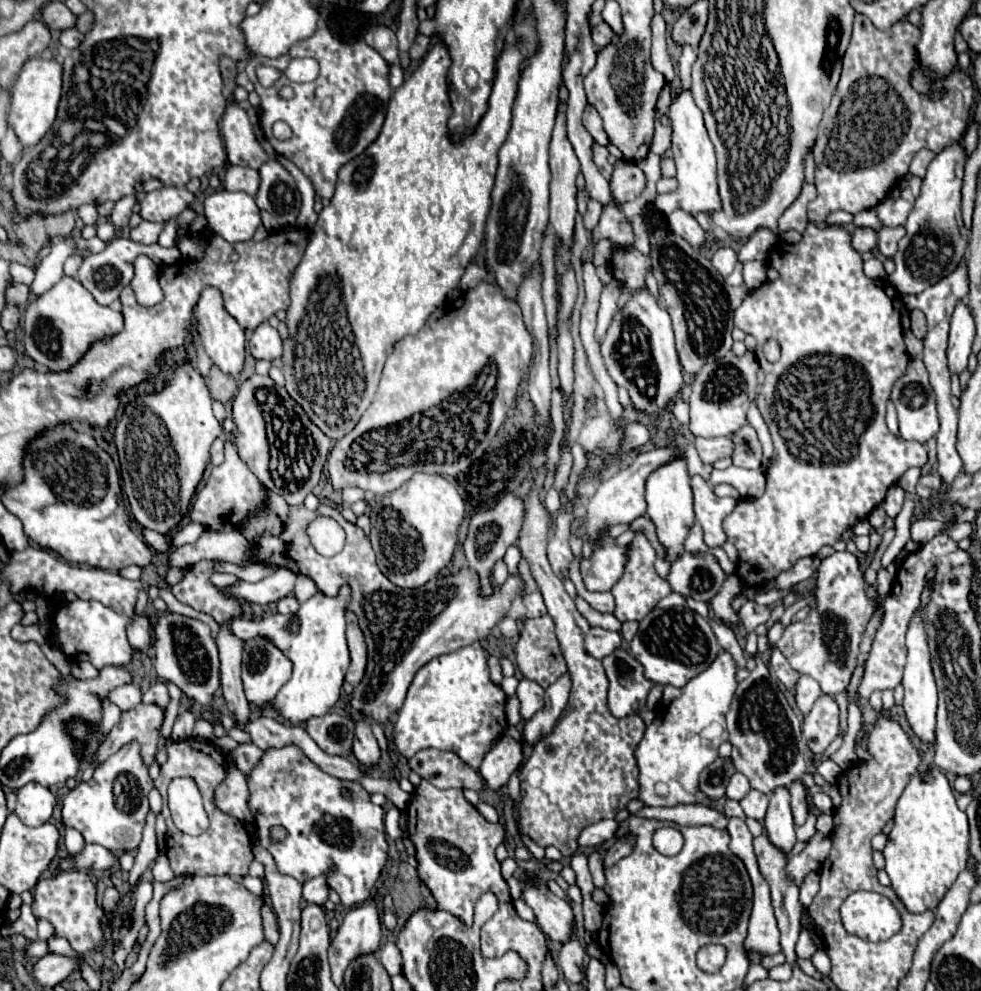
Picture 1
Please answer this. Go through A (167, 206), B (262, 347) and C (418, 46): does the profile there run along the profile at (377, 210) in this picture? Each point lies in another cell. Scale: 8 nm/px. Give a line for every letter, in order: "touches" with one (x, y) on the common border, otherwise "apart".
A: apart
B: touches (283, 349)
C: touches (427, 51)

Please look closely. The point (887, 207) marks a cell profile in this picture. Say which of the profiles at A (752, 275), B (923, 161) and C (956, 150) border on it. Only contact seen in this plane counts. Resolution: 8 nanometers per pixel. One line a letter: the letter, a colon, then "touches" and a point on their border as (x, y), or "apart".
A: apart
B: apart
C: touches (909, 213)

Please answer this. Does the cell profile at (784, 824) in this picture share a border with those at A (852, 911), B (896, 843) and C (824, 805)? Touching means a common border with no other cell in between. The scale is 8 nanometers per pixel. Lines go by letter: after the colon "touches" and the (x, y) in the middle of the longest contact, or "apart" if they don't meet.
A: apart
B: apart
C: apart

